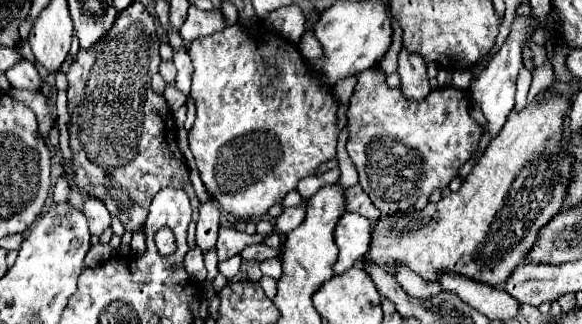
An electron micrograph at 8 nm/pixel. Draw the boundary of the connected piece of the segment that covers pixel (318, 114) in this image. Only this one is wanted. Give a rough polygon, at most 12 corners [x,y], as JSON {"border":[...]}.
{"border":[[236,23],[188,47],[200,179],[266,215],[336,157],[298,45]]}

